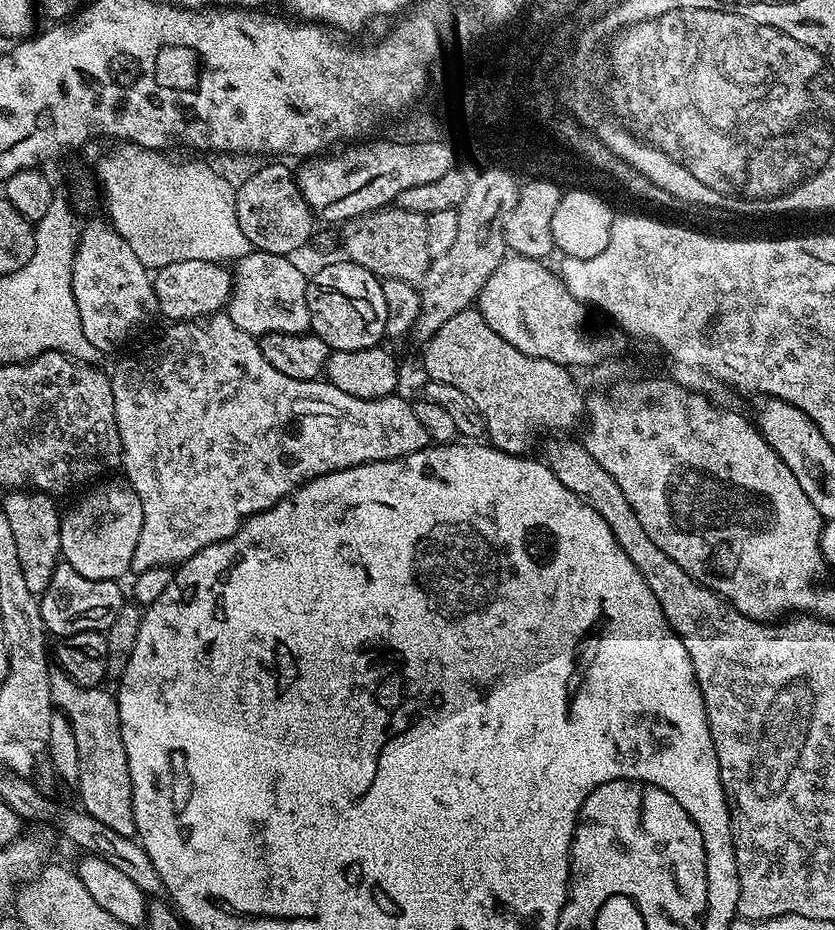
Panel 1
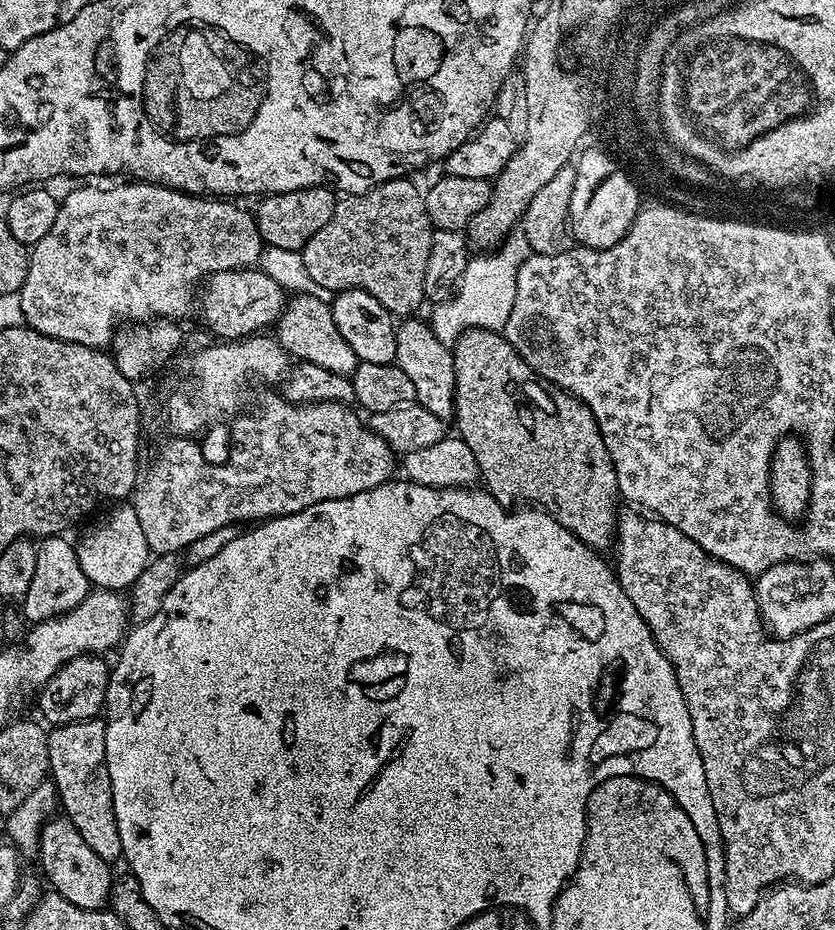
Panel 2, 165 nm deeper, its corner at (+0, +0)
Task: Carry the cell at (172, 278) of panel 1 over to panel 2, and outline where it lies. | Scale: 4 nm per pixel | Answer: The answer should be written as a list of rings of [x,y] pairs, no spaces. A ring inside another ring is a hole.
[[[255,267],[238,270],[222,270],[207,277],[198,292],[198,312],[212,327],[213,337],[221,341],[243,340],[245,336],[263,333],[284,313],[286,293],[284,288],[270,274]]]

